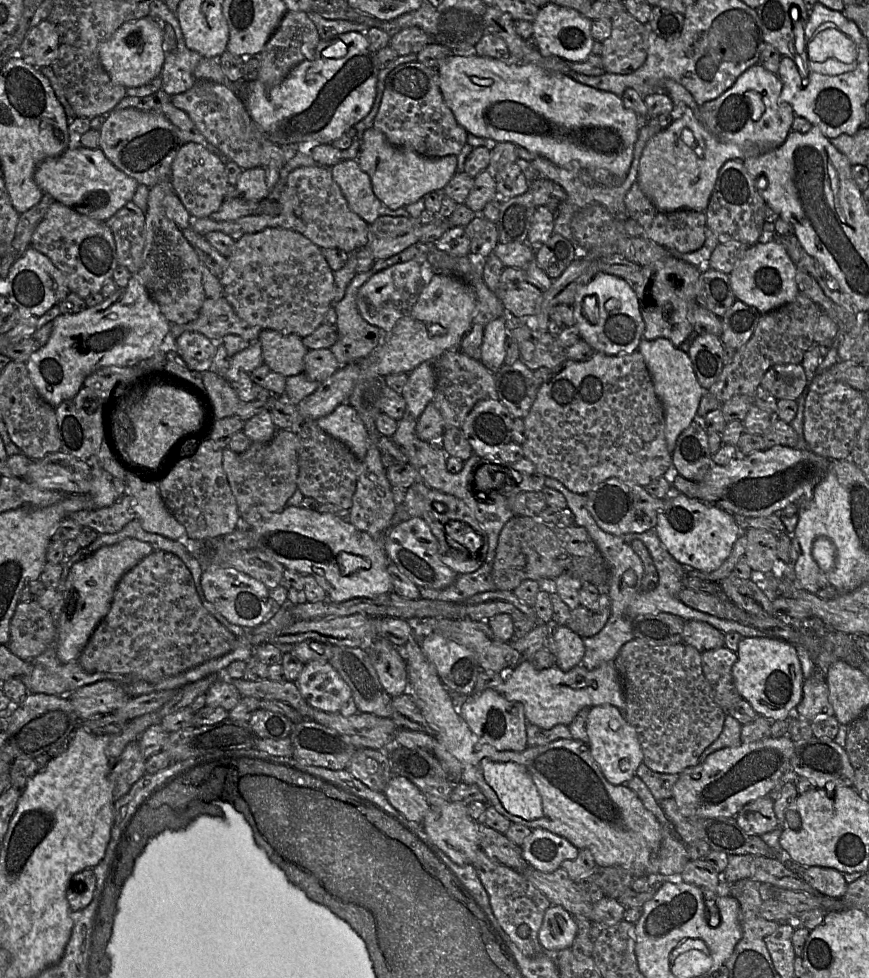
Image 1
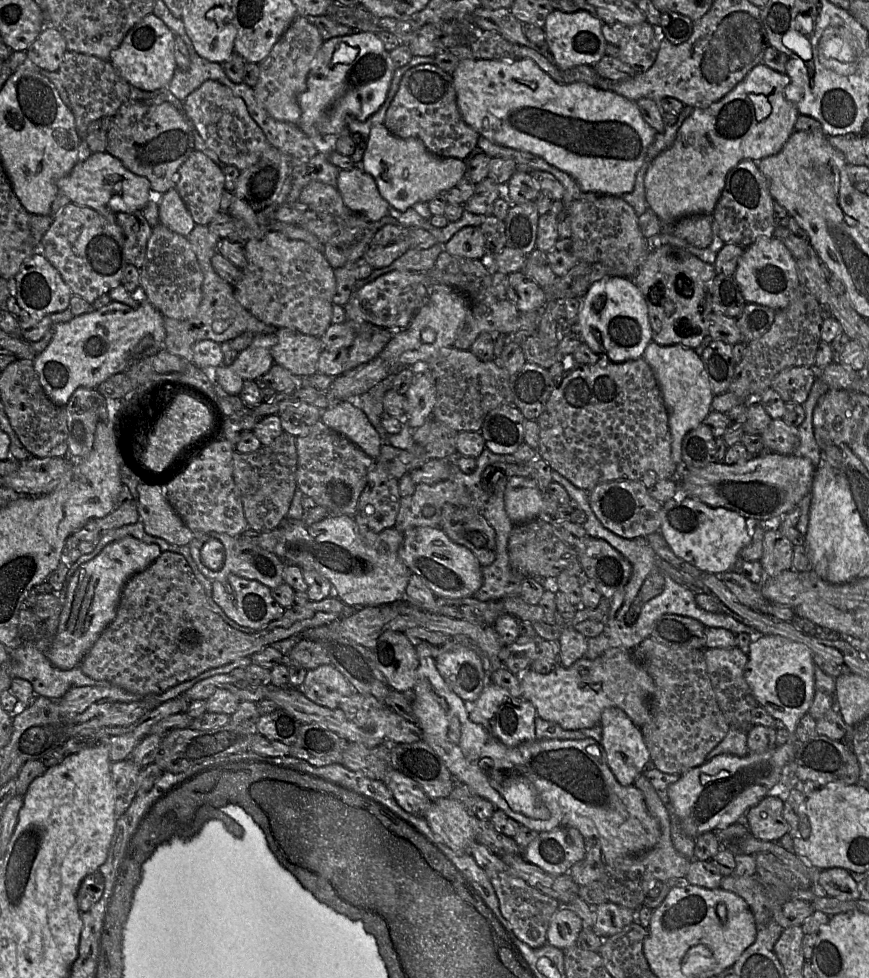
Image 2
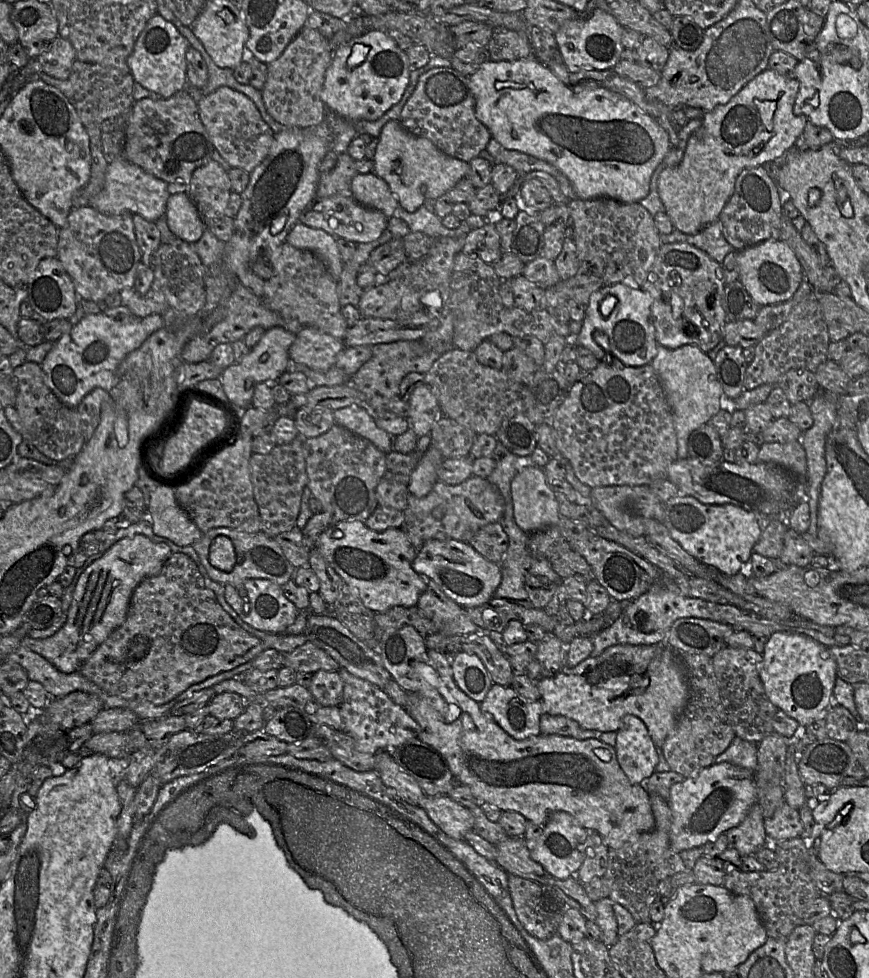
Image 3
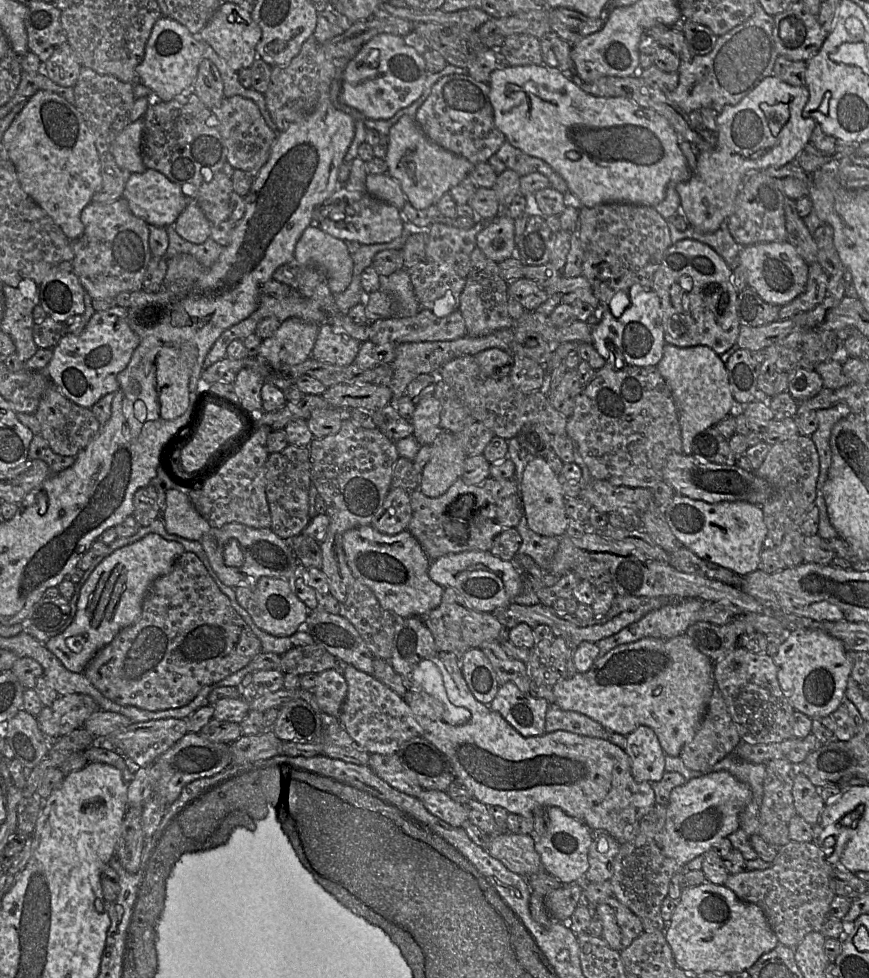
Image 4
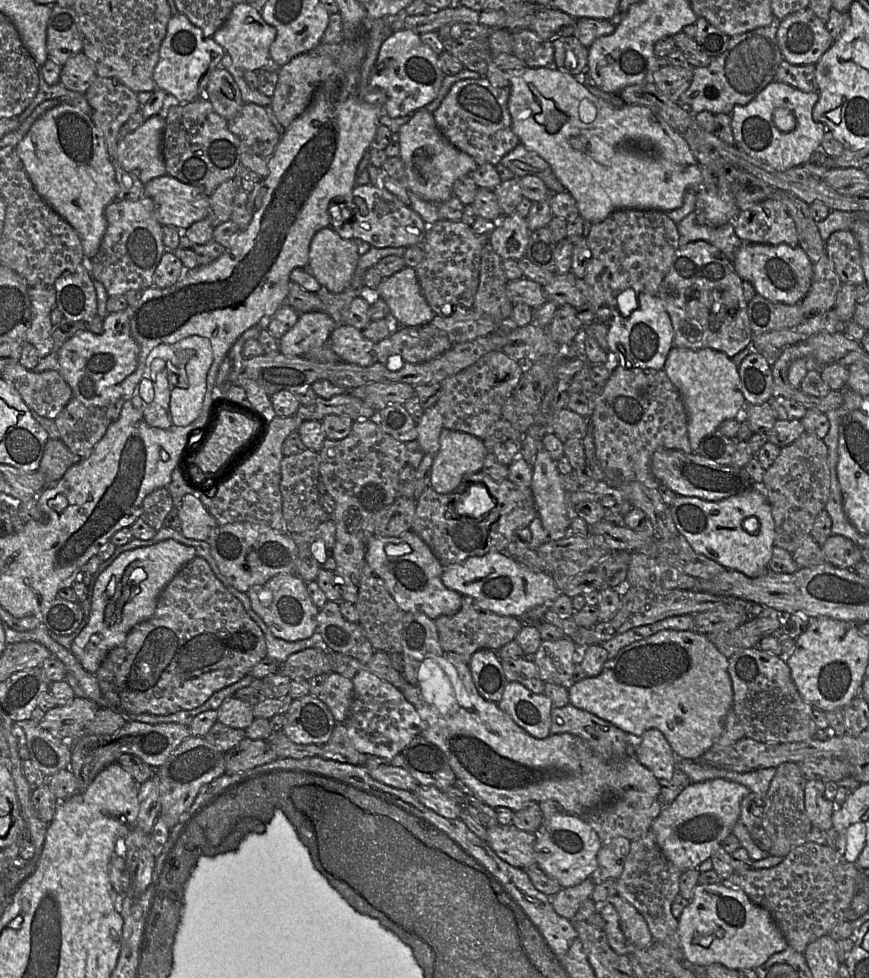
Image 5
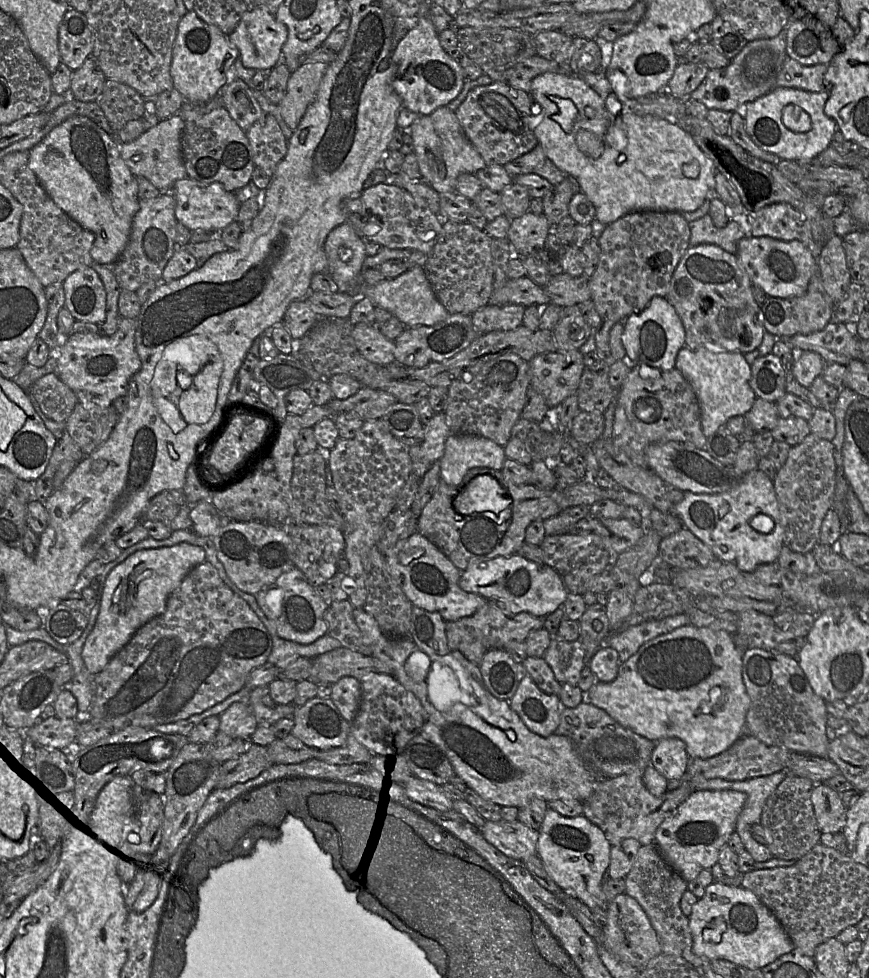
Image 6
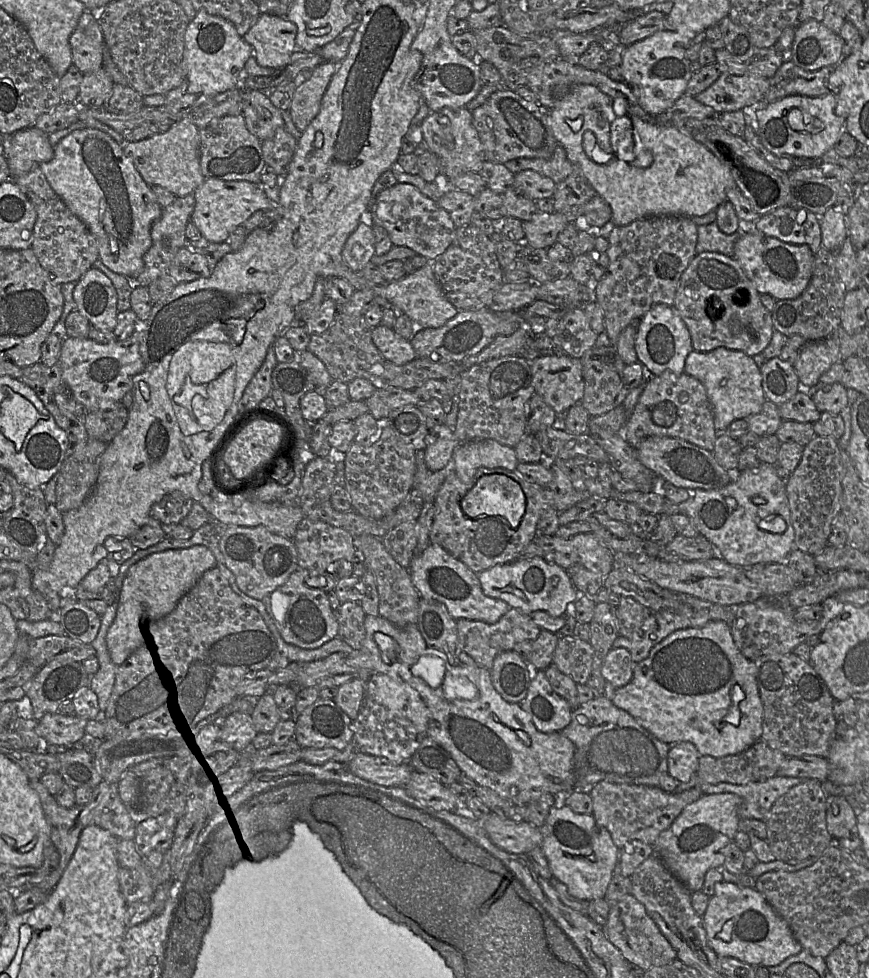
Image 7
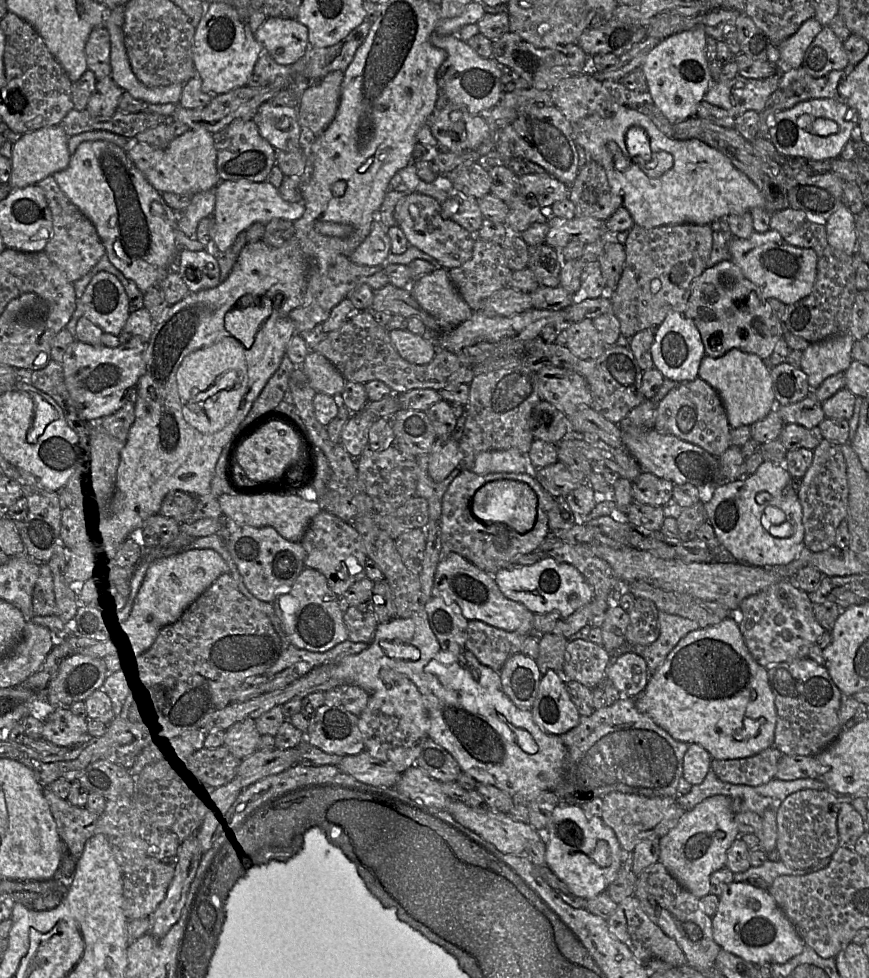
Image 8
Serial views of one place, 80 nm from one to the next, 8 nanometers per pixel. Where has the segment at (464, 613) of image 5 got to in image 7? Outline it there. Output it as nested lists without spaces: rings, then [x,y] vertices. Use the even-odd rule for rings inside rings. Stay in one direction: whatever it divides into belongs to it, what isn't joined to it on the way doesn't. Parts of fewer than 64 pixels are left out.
[[[516,609],[509,610],[494,624],[459,619],[457,620],[458,649],[472,657],[477,665],[490,671],[500,653],[513,651],[515,645],[522,641],[534,641],[544,631],[557,634],[566,624],[566,617],[554,617],[543,611],[523,612]]]

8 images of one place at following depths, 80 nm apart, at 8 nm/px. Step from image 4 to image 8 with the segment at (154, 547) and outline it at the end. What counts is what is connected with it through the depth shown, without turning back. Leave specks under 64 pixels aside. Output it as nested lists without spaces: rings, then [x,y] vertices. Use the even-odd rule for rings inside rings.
[[[211,549],[178,551],[152,561],[143,582],[129,602],[129,615],[122,632],[122,642],[129,660],[137,660],[154,643],[160,630],[177,621],[186,608],[195,601],[222,574],[228,566],[221,556]]]

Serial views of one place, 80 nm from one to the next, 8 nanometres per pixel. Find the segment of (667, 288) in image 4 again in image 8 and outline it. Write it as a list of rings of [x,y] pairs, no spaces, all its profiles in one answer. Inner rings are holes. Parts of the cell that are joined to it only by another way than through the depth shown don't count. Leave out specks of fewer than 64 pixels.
[[[732,260],[706,267],[692,282],[684,315],[695,323],[705,354],[711,357],[721,357],[732,349],[738,349],[767,360],[785,334],[768,300]]]

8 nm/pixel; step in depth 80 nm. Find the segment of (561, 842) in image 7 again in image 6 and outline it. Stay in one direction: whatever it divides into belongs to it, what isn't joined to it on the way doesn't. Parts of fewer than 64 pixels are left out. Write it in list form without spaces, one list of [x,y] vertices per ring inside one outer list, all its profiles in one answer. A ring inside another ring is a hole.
[[[548,809],[538,831],[536,854],[560,890],[579,899],[590,909],[605,907],[609,902],[603,892],[602,884],[607,879],[612,845],[601,829],[583,815],[565,817]]]

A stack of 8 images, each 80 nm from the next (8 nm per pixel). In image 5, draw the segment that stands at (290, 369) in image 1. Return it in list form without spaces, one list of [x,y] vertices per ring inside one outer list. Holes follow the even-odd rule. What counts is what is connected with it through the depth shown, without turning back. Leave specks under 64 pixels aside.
[[[337,324],[331,332],[327,345],[342,362],[370,366],[376,363],[375,343],[364,337],[362,330],[351,325]]]

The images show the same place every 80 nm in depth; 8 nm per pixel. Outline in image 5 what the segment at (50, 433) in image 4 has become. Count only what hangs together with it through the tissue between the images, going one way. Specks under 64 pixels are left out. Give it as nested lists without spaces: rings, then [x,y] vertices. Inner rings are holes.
[[[72,398],[54,419],[59,437],[75,455],[87,457],[112,423],[104,408],[86,406]]]

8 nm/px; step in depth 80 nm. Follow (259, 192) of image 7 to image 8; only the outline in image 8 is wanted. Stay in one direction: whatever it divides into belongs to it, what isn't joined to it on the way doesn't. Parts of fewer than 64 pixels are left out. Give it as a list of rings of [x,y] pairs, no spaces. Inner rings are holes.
[[[221,180],[214,190],[216,203],[211,216],[213,226],[210,231],[210,241],[221,252],[230,249],[237,236],[245,232],[256,222],[267,224],[274,219],[284,219],[294,222],[300,219],[305,211],[305,206],[302,202],[285,201],[281,197],[279,189],[267,181]]]

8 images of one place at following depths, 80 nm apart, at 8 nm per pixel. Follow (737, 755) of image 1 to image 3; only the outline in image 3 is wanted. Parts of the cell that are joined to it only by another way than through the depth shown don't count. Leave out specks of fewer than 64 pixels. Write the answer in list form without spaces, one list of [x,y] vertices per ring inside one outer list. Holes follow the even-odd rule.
[[[714,763],[670,788],[670,843],[677,853],[702,847],[737,827],[757,802],[755,772],[728,763]]]

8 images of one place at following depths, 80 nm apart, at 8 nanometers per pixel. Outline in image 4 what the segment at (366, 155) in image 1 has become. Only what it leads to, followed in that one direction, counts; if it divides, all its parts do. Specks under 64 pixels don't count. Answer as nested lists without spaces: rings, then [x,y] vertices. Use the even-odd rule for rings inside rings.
[[[404,115],[390,129],[385,161],[388,175],[401,186],[408,202],[416,209],[425,209],[436,203],[463,179],[470,175],[474,164],[430,140],[415,117]]]

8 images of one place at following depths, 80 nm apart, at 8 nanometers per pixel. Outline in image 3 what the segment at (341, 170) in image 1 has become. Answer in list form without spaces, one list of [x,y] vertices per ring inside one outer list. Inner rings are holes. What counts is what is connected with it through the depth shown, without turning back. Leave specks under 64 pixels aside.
[[[358,173],[351,182],[351,196],[360,204],[379,210],[388,218],[394,216],[394,210],[401,207],[389,185],[375,173]]]

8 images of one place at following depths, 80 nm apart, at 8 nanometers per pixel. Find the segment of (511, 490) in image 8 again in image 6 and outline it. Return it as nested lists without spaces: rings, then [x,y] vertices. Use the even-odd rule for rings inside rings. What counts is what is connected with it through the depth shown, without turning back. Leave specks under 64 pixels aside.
[[[491,472],[489,474],[490,476],[477,476],[466,484],[465,488],[454,500],[455,509],[458,512],[464,515],[483,513],[485,516],[491,517],[497,514],[504,519],[510,518],[512,500],[507,491],[498,482],[507,478],[504,477],[502,472]]]

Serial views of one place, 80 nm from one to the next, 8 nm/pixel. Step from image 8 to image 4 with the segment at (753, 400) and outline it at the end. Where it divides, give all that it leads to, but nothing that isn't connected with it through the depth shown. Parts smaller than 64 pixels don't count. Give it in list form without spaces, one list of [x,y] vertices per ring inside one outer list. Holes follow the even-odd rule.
[[[665,344],[663,356],[656,366],[667,383],[679,414],[682,454],[691,455],[695,436],[731,414],[736,403],[725,363],[711,348],[698,345],[677,347]]]

